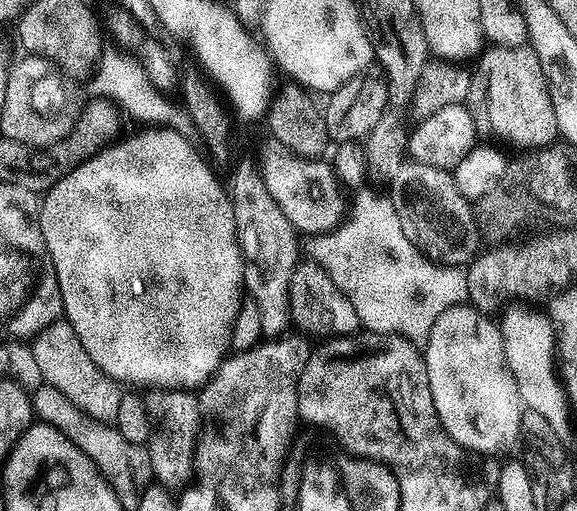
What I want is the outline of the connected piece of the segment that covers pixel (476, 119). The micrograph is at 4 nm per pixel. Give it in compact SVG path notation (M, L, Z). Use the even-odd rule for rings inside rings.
M495 45L486 48L484 52L480 54L479 60L476 64L477 63L478 70L476 69L476 73L473 76L473 83L471 85L471 91L469 92L467 108L473 115L473 122L477 125L478 134L485 135L485 133L494 133L497 137L506 137L507 140L514 141L515 144L522 145L523 148L529 149L525 151L536 151L545 148L546 145L554 144L559 137L555 121L555 110L551 105L551 95L548 93L548 83L544 79L543 69L540 66L539 58L533 48L525 45L519 47L499 47L498 45Z

